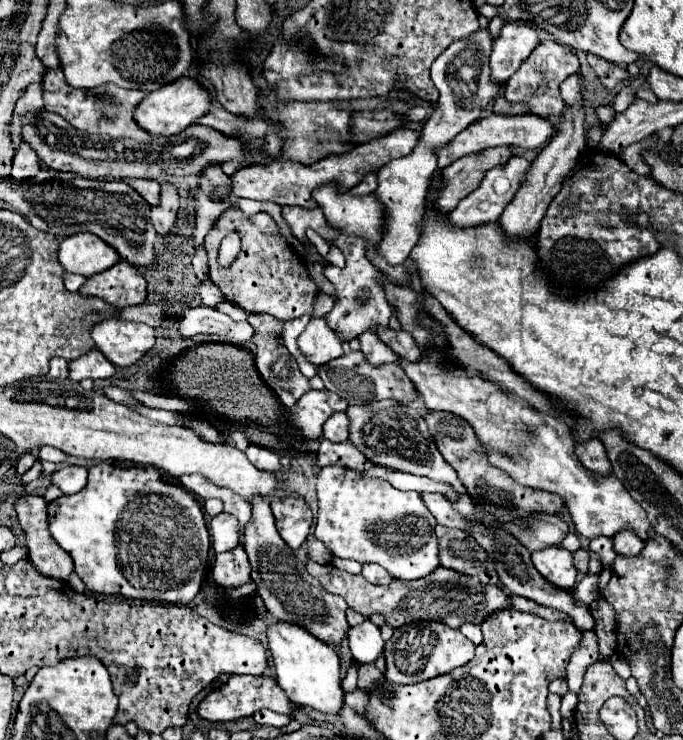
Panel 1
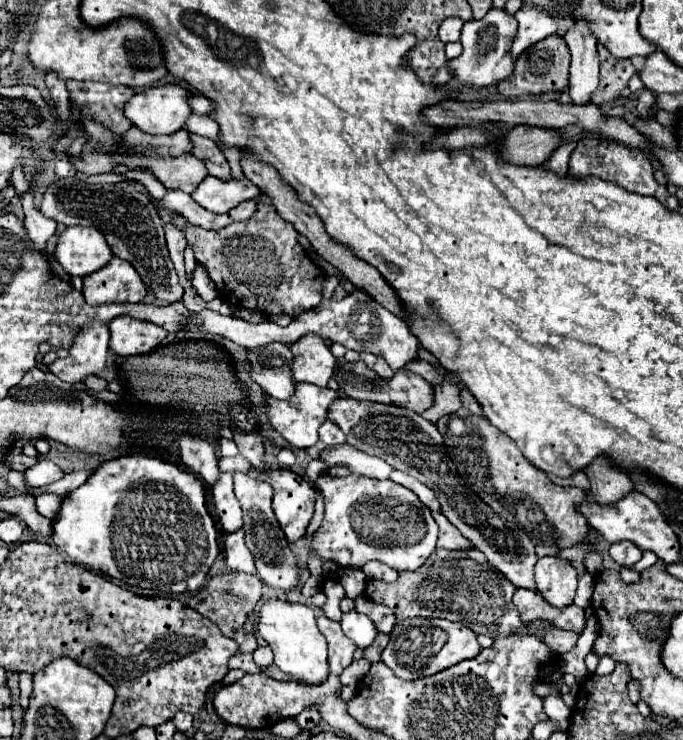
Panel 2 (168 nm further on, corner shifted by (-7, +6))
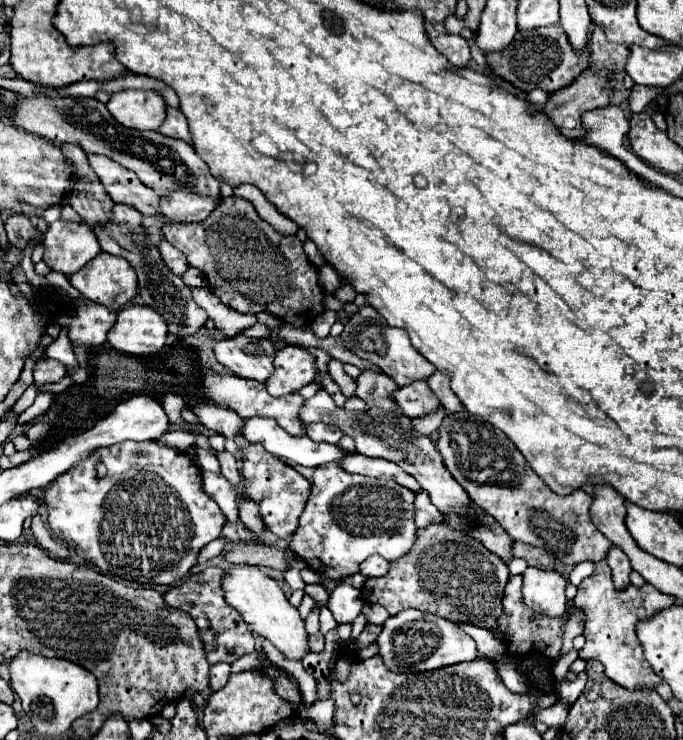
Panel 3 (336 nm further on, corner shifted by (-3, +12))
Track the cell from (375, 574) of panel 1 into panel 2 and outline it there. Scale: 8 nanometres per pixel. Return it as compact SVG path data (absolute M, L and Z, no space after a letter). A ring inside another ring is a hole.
M367 562L363 566L363 572L371 580L385 580L385 582L397 580L397 574L399 574L395 568L387 566L387 564L381 564L381 562Z

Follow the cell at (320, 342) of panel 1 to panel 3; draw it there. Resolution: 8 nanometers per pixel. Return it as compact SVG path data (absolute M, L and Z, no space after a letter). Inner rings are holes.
M285 346L275 354L275 372L265 382L271 396L299 392L315 380L317 358L303 346Z

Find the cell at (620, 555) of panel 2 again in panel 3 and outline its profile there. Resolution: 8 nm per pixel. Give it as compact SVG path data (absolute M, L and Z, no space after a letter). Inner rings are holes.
M611 546L607 554L607 562L611 566L615 588L625 588L629 584L629 572L631 572L631 562L625 556L625 552L621 552L621 548Z

